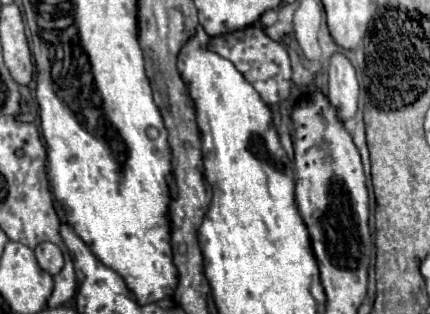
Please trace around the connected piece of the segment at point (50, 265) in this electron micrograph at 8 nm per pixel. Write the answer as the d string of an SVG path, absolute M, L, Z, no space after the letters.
M42 242L42 244L36 246L34 252L36 252L36 260L38 260L40 268L46 270L48 274L54 276L54 274L58 274L62 270L64 258L62 258L62 252L60 252L60 248L56 244Z

